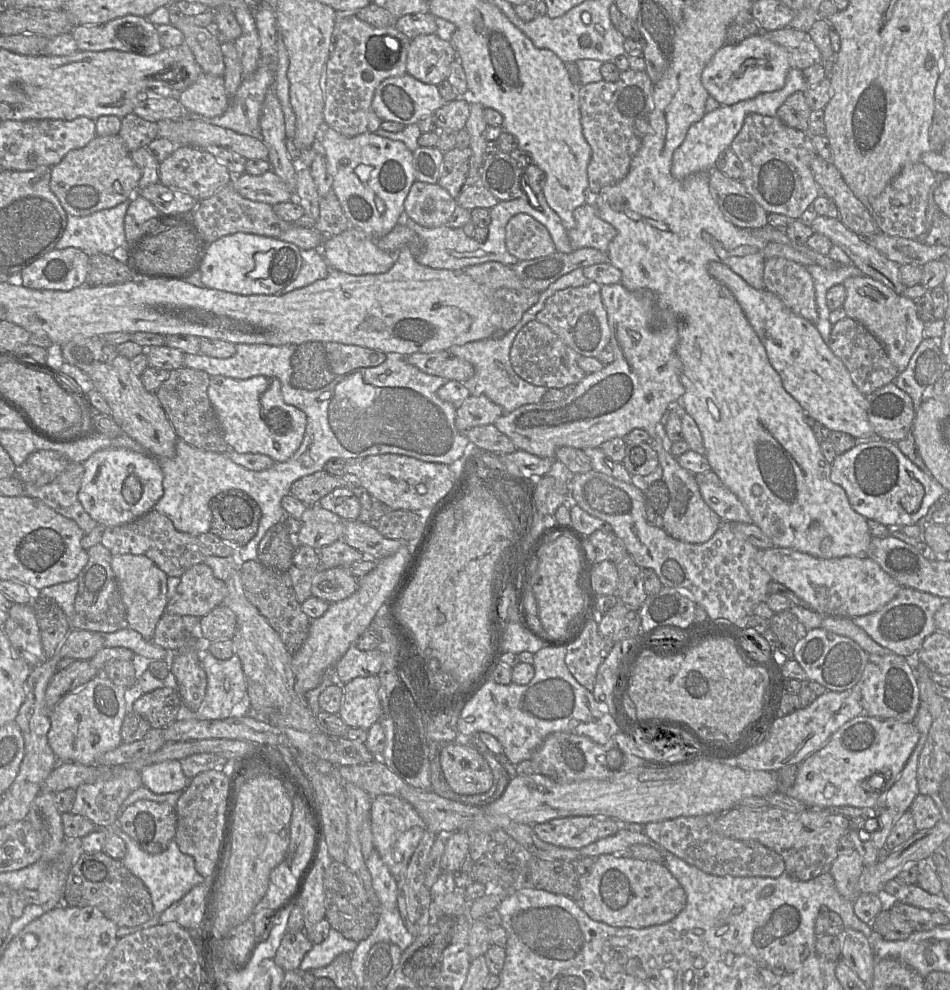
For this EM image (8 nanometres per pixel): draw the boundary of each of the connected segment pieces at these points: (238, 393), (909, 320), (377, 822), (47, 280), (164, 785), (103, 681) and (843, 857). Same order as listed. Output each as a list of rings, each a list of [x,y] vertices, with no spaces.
[[[259,375],[237,380],[211,376],[207,394],[229,449],[238,453],[265,454],[274,462],[285,462],[299,448],[307,418],[303,411],[283,401],[276,378]]]
[[[866,275],[849,277],[842,285],[846,289],[843,308],[847,316],[861,323],[884,345],[899,372],[905,370],[925,338],[926,323],[917,316],[915,301],[897,294],[882,282]]]
[[[378,795],[372,797],[370,825],[374,846],[382,860],[395,879],[403,877],[409,860],[424,834],[426,824],[414,807],[405,800],[393,795]]]
[[[78,248],[54,249],[21,271],[22,286],[36,290],[69,291],[85,285],[89,257]]]
[[[180,760],[152,764],[141,771],[143,785],[156,794],[183,791],[192,779],[183,773]]]
[[[100,673],[54,706],[49,715],[48,743],[59,762],[102,766],[96,764],[98,758],[122,743],[121,726],[126,715],[125,690]]]
[[[839,843],[839,851],[836,859],[833,861],[830,873],[835,881],[835,886],[838,892],[842,897],[849,901],[854,901],[858,895],[858,881],[859,877],[863,871],[863,861],[860,857],[859,853],[855,848],[853,849],[840,849]]]

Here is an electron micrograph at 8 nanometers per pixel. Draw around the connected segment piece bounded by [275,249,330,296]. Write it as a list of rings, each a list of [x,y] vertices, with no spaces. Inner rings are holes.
[[[319,249],[300,250],[300,256],[302,265],[297,277],[275,295],[285,295],[327,277],[330,268]]]

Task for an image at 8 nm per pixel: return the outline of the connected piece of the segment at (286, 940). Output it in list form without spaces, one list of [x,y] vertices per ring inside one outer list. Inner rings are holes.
[[[287,930],[276,951],[274,961],[284,971],[299,971],[303,957],[313,945],[304,931]]]

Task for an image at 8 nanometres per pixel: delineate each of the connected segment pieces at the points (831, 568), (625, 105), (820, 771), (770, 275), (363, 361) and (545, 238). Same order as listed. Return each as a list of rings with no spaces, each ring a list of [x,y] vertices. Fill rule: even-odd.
[[[773,547],[769,549],[758,550],[755,555],[755,560],[757,564],[771,576],[773,581],[783,584],[785,587],[795,593],[801,600],[803,600],[809,609],[821,615],[846,617],[851,619],[854,617],[863,616],[884,607],[898,594],[902,588],[894,578],[887,574],[874,560],[868,557],[844,556],[840,558],[822,559],[790,548]]]
[[[631,68],[621,71],[615,82],[601,80],[579,86],[581,125],[583,135],[591,147],[591,160],[587,167],[589,189],[596,195],[606,186],[614,186],[623,180],[629,172],[631,161],[641,146],[641,139],[634,133],[637,119],[647,118],[653,109],[653,82],[645,71]]]
[[[866,714],[857,716],[841,726],[821,749],[798,765],[795,782],[786,794],[800,800],[808,808],[824,809],[845,805],[873,807],[879,797],[896,782],[919,738],[920,732],[913,722],[875,718]]]
[[[782,257],[766,259],[765,289],[778,296],[793,313],[812,322],[818,319],[814,282],[806,266]]]
[[[337,342],[324,343],[324,349],[329,366],[336,376],[359,368],[378,366],[388,357],[380,350]]]
[[[527,213],[516,214],[509,220],[505,242],[509,253],[519,261],[546,257],[557,251],[547,228]]]

